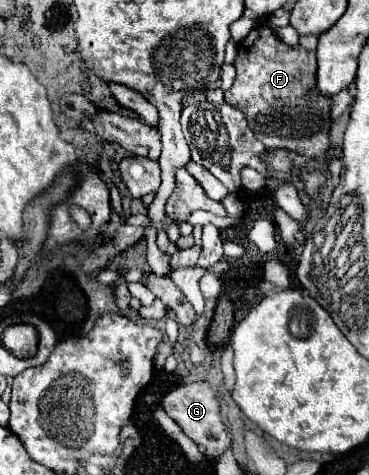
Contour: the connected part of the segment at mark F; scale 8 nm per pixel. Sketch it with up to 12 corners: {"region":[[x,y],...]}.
{"region":[[267,26],[239,42],[225,102],[267,148],[319,156],[315,52]]}

